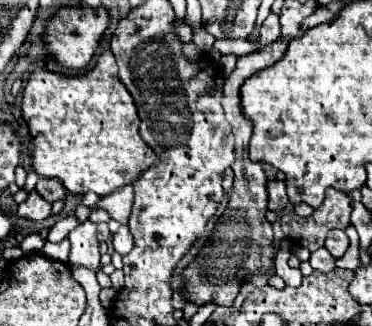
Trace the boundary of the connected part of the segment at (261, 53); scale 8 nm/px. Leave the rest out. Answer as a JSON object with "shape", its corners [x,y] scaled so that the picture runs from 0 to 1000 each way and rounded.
{"shape":[[[750,113],[734,132],[702,144],[685,163],[653,169],[637,187],[632,218],[610,236],[599,267],[599,334],[605,359],[626,390],[632,414],[632,500],[621,506],[632,531],[632,567],[616,598],[616,629],[599,647],[594,672],[583,678],[583,696],[573,702],[567,727],[546,752],[546,764],[530,776],[530,788],[492,825],[492,917],[508,929],[524,929],[530,942],[551,929],[594,936],[594,942],[626,942],[626,923],[637,899],[648,893],[648,874],[680,850],[680,844],[718,844],[734,825],[739,794],[739,752],[734,752],[734,702],[728,684],[712,672],[718,653],[718,549],[707,531],[707,512],[696,500],[680,500],[669,488],[669,426],[675,426],[675,371],[653,365],[653,340],[642,340],[642,267],[664,236],[702,218],[707,206],[723,206],[745,193],[766,150],[772,150],[777,113]]]}

